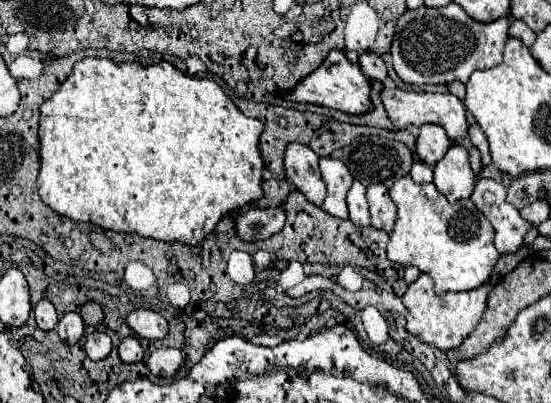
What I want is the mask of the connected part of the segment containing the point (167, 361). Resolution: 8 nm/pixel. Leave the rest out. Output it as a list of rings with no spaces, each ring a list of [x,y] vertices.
[[[159,348],[155,352],[151,352],[149,360],[147,360],[147,366],[151,370],[153,376],[173,376],[179,366],[183,362],[183,352],[177,350],[177,348]]]

